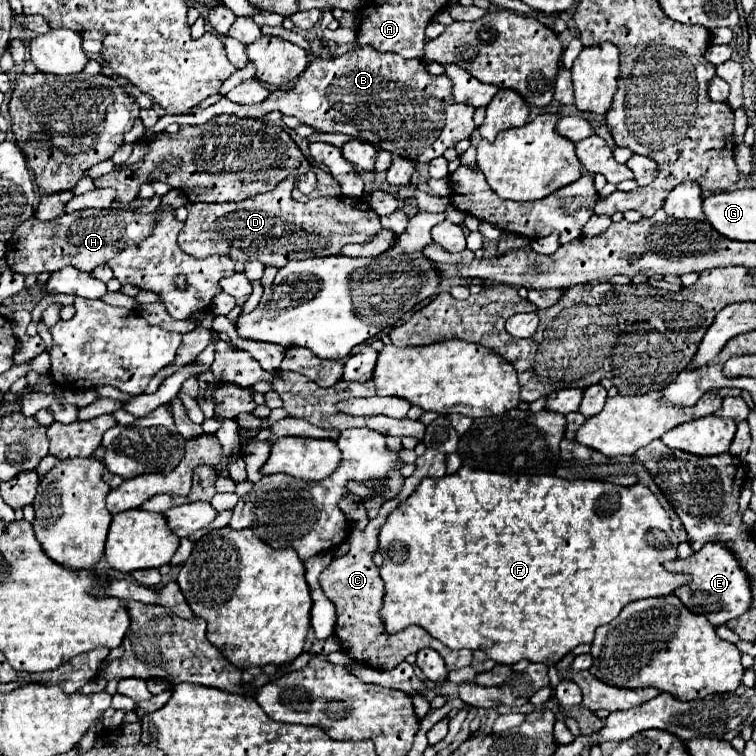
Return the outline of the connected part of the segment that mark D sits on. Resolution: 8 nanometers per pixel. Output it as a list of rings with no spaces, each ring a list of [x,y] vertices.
[[[284,179],[270,193],[240,203],[188,203],[188,219],[178,235],[178,245],[192,257],[228,255],[234,261],[260,261],[284,267],[288,261],[338,255],[348,243],[368,243],[382,229],[380,217],[364,199],[318,197],[298,203],[290,197],[294,183]]]

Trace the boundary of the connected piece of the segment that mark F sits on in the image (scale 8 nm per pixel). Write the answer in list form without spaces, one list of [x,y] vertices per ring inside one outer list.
[[[460,467],[454,475],[444,475],[440,479],[422,479],[416,491],[400,503],[386,519],[386,523],[378,531],[378,553],[384,563],[380,567],[380,575],[386,583],[386,595],[380,609],[380,619],[388,633],[398,633],[408,625],[420,625],[434,639],[442,641],[450,649],[482,649],[492,661],[502,665],[512,665],[520,659],[528,659],[532,663],[554,665],[564,655],[568,655],[574,647],[582,643],[592,643],[594,631],[616,619],[624,605],[648,597],[660,597],[674,593],[680,585],[688,583],[690,575],[670,573],[662,567],[666,559],[676,559],[678,539],[670,527],[670,517],[666,509],[660,505],[658,497],[644,485],[620,487],[604,481],[568,481],[556,475],[500,475],[490,471],[480,471],[472,467]]]

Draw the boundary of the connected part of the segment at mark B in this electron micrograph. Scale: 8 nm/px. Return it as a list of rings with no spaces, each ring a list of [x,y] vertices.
[[[354,47],[334,59],[312,59],[292,91],[274,91],[268,101],[252,107],[236,107],[222,97],[206,109],[194,109],[182,115],[166,113],[154,127],[145,129],[142,140],[165,131],[170,123],[204,125],[222,113],[240,119],[260,119],[270,111],[294,115],[300,123],[320,133],[344,133],[374,143],[380,149],[418,163],[430,163],[442,157],[446,149],[456,147],[458,141],[468,139],[476,129],[472,119],[474,107],[464,107],[452,99],[452,81],[446,75],[436,77],[426,73],[422,61],[416,59],[410,61],[396,53],[378,53],[372,47]]]

